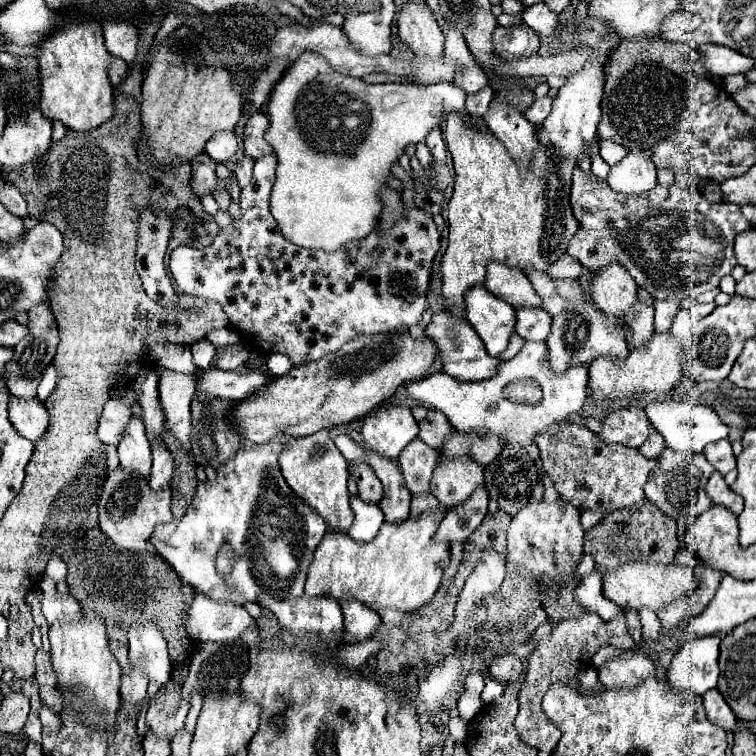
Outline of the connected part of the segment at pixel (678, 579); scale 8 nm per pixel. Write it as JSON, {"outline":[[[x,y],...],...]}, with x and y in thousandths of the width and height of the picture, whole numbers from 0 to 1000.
{"outline":[[[836,742],[825,745],[825,750],[799,758],[799,790],[823,806],[857,803],[862,808],[870,808],[894,792],[910,790],[918,779],[921,779],[921,766],[915,761],[915,753],[892,745],[870,747],[860,742]]]}

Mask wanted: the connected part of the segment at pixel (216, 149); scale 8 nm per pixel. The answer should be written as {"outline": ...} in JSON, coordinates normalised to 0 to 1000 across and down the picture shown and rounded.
{"outline":[[[288,173],[272,189],[272,202],[288,216],[307,210],[312,200],[315,200],[315,181],[310,173]]]}

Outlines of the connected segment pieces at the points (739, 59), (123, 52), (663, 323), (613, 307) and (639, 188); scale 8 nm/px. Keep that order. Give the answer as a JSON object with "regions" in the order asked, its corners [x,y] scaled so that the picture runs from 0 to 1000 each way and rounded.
{"regions":[[[[926,60],[926,81],[931,83],[931,89],[942,97],[942,99],[966,99],[966,97],[987,97],[995,91],[997,81],[966,62],[958,60]]],[[[140,28],[138,30],[138,54],[146,73],[175,83],[180,78],[183,41],[167,28]]],[[[873,396],[865,398],[865,409],[868,409],[868,438],[884,438],[889,433],[889,422],[899,409],[899,396]]],[[[817,348],[796,353],[780,372],[780,393],[788,406],[815,419],[823,419],[844,398],[841,385],[844,380],[839,369]]],[[[833,200],[804,229],[802,242],[815,255],[847,258],[868,247],[868,218],[857,200]]]]}

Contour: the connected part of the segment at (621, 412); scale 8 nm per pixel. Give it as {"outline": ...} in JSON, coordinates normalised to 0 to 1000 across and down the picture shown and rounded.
{"outline":[[[833,538],[833,541],[815,541],[796,557],[796,570],[791,578],[802,589],[825,589],[836,594],[847,594],[860,573],[865,570],[865,562],[857,557],[852,541]]]}

